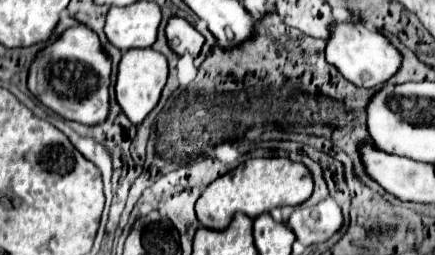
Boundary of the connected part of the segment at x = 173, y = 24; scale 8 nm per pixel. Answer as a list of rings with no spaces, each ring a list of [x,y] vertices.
[[[172,17],[166,25],[166,37],[170,47],[178,53],[178,55],[192,55],[198,57],[200,49],[204,45],[204,37],[186,21],[180,17]]]

